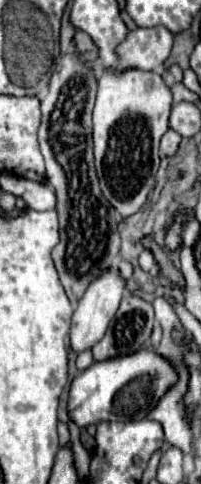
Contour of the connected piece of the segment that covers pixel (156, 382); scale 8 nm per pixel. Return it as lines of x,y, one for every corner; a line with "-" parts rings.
141,347
131,355
119,355
105,361
95,361
81,371
69,389
69,417
87,427
101,421
141,421
161,401
161,397
179,381
179,373
173,363
161,357
155,349

